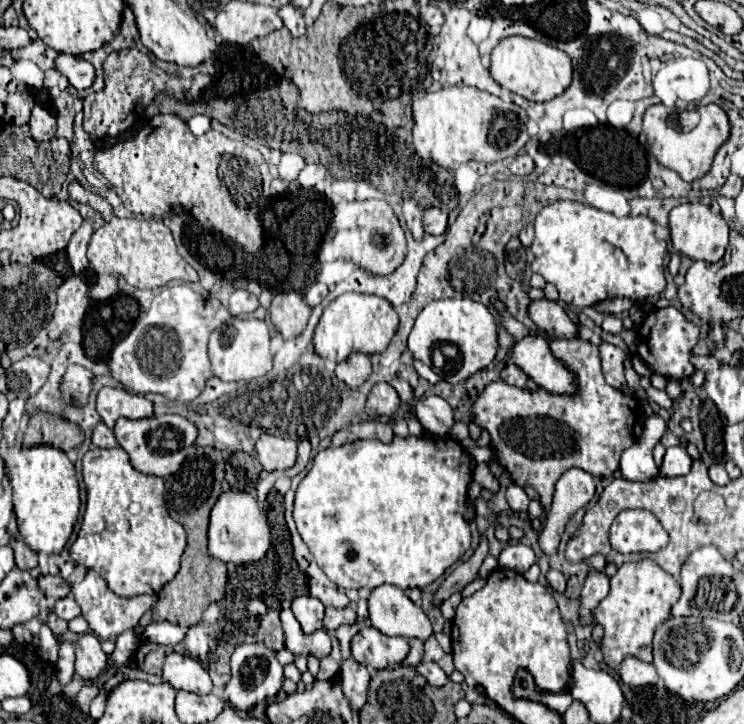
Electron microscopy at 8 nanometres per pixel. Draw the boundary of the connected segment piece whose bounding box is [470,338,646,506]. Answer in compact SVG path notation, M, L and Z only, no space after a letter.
M554 338L550 348L576 374L576 396L556 396L542 388L528 392L496 380L480 392L470 410L474 422L490 432L498 464L508 470L514 484L536 488L542 506L552 504L554 486L570 468L582 468L596 478L612 478L620 454L640 438L646 420L636 398L606 384L598 346L580 338Z

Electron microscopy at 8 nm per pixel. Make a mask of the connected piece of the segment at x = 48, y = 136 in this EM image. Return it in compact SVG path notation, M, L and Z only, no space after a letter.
M36 106L32 110L32 118L30 118L28 126L30 126L32 138L36 142L44 142L44 140L48 142L56 136L56 118L48 110L44 110L42 106Z

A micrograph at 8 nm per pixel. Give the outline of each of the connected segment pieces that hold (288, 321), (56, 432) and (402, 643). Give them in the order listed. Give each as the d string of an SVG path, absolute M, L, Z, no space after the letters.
M290 290L290 292L276 294L272 298L270 320L276 328L276 332L280 332L288 340L288 338L296 338L304 332L310 312L312 312L312 308L304 302L304 298L298 292Z
M38 412L30 418L22 438L22 444L26 448L36 444L48 444L64 452L68 452L70 448L80 448L82 442L84 442L84 432L80 430L78 424L68 424L62 418L44 412Z
M364 626L352 638L352 656L356 662L372 668L388 668L400 664L408 654L406 638L390 638L372 626Z

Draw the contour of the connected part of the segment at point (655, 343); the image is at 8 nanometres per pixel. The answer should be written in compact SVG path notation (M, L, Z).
M656 308L652 312L648 312L648 316L644 318L640 330L640 344L638 344L638 356L644 360L644 364L648 364L652 368L654 374L660 374L664 378L672 378L672 380L682 380L688 378L694 372L694 366L690 364L690 356L692 356L692 348L698 342L698 326L688 322L676 308Z

